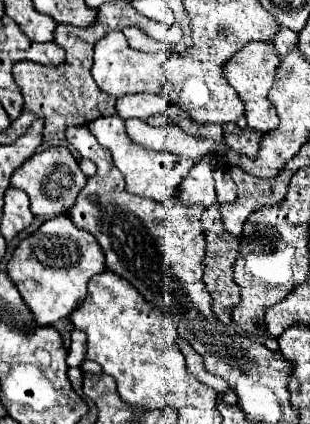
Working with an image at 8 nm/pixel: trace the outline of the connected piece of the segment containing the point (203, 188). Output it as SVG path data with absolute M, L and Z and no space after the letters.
M203 161L193 165L193 169L187 173L183 183L179 185L179 191L181 191L179 199L183 205L187 205L187 207L203 205L205 209L209 209L211 205L217 203L211 171L213 171L211 165L203 163Z

